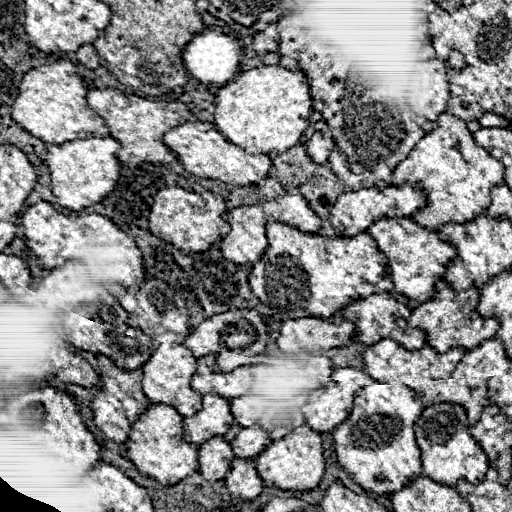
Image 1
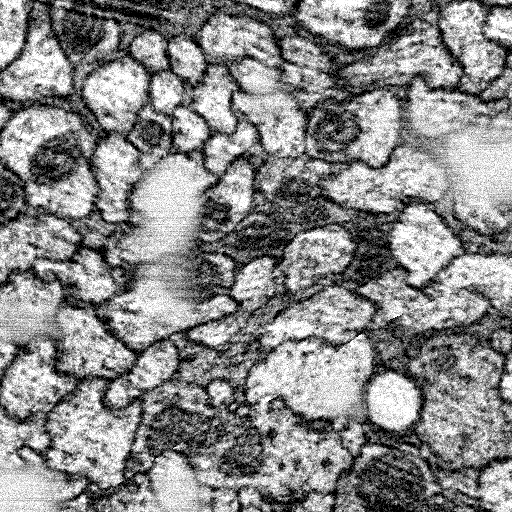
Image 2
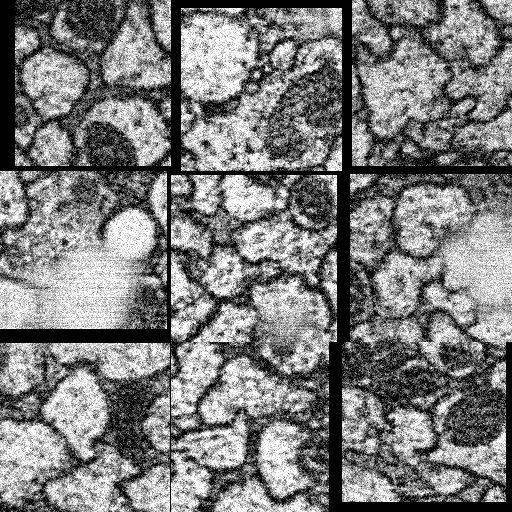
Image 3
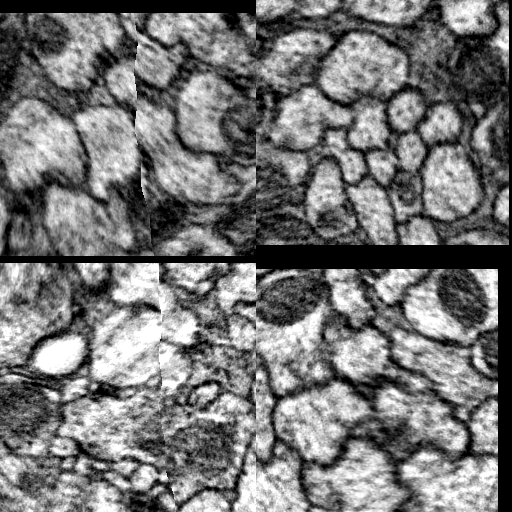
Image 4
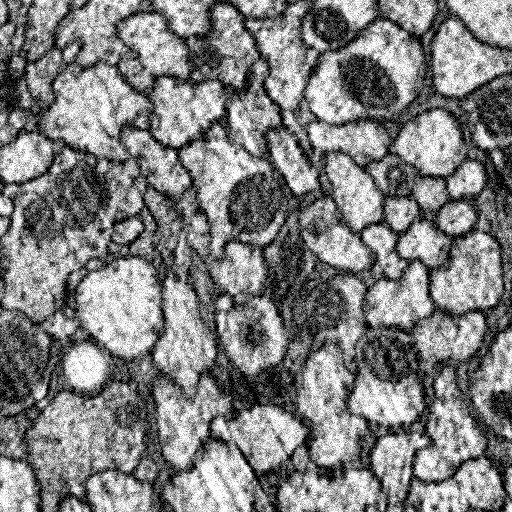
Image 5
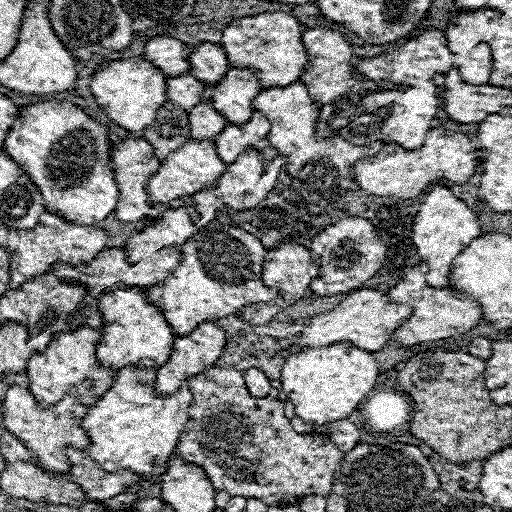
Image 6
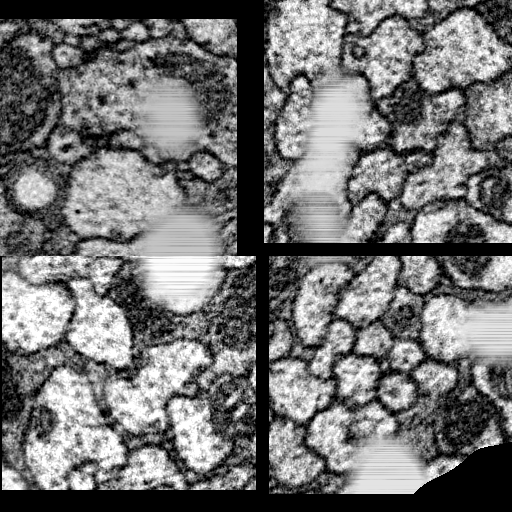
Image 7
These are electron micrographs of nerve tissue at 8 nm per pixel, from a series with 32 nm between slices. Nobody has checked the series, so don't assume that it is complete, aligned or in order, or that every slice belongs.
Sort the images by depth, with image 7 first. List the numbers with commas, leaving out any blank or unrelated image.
7, 6, 5, 4, 3, 2, 1

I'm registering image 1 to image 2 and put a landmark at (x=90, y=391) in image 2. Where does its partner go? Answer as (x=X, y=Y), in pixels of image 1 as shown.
(x=432, y=214)

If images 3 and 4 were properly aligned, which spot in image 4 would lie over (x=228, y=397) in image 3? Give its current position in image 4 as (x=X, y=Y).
(x=180, y=24)

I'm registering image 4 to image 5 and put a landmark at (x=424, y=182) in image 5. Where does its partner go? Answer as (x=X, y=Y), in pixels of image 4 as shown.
(x=414, y=164)

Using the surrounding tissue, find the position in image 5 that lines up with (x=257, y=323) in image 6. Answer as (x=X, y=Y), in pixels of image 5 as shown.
(x=189, y=232)

